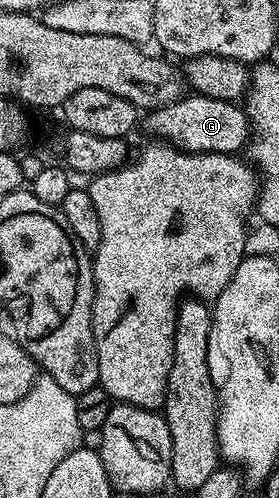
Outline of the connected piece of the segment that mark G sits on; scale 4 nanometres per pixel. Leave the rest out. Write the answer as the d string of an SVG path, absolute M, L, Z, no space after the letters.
M186 95L173 101L171 105L151 109L145 114L144 125L145 121L147 131L155 133L159 142L173 145L175 149L182 149L185 153L236 155L247 148L252 136L250 119L241 104L201 95Z

